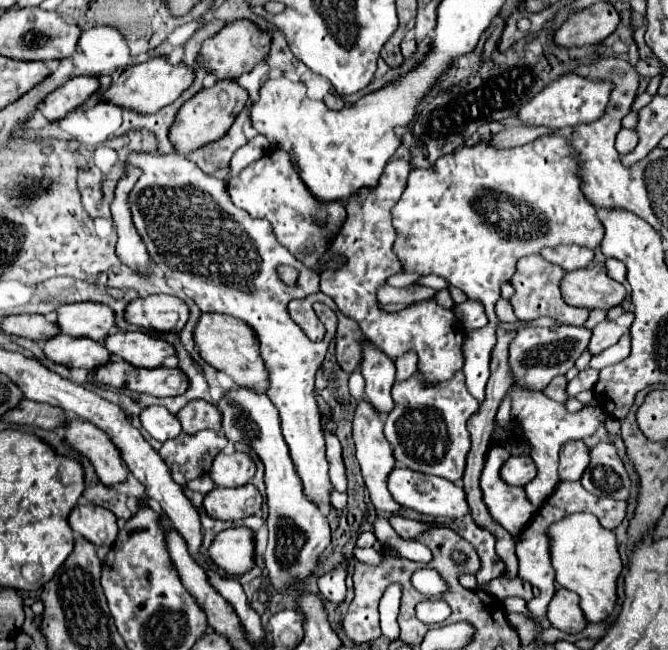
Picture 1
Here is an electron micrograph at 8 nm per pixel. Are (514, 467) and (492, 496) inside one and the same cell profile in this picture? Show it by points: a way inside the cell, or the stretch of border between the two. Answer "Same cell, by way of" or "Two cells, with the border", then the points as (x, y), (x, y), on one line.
Two cells, with the border (512, 456), (509, 456), (509, 459), (501, 466), (499, 476), (501, 480), (504, 480), (511, 486), (524, 487)

